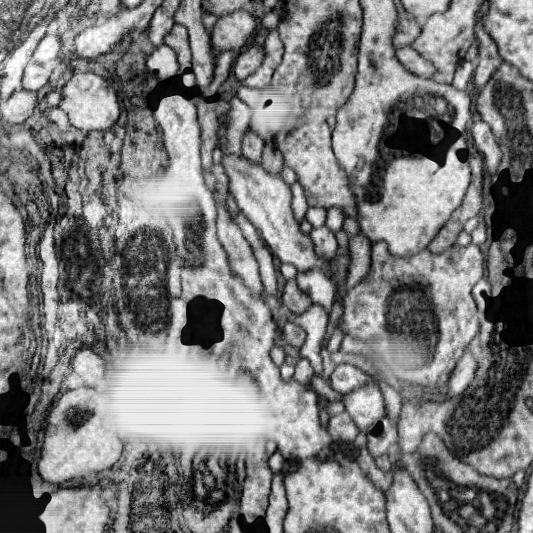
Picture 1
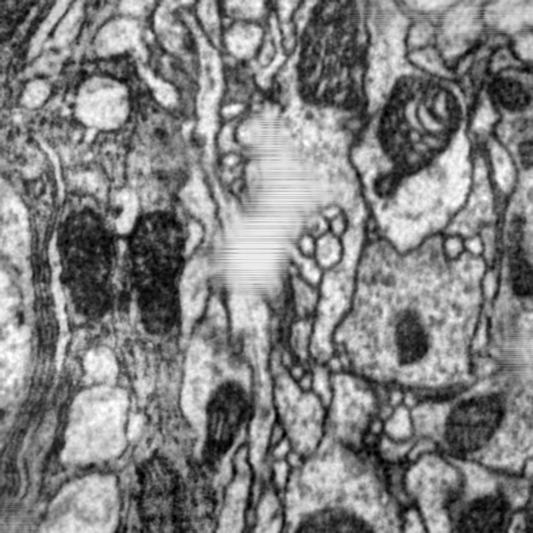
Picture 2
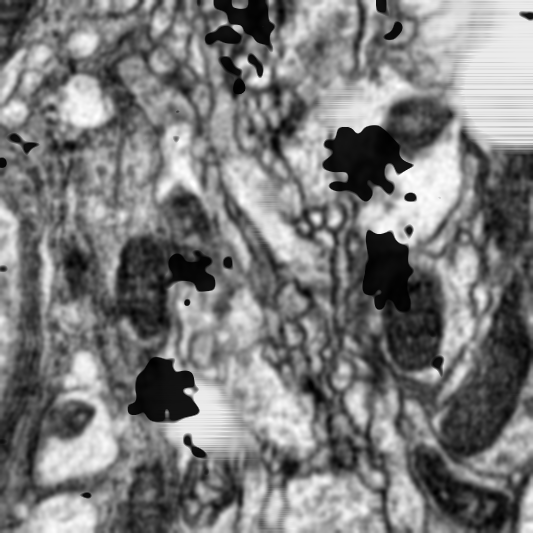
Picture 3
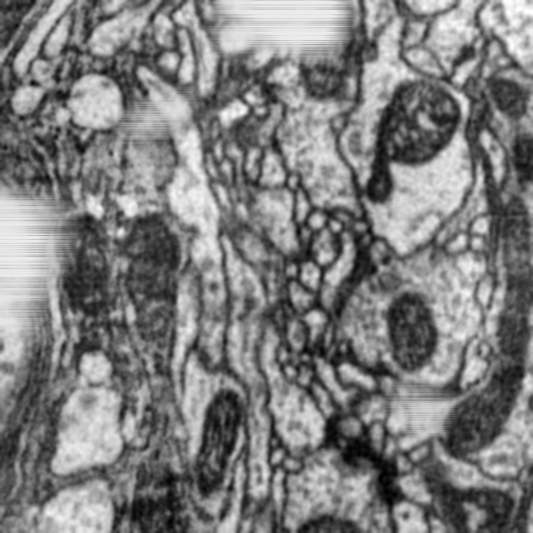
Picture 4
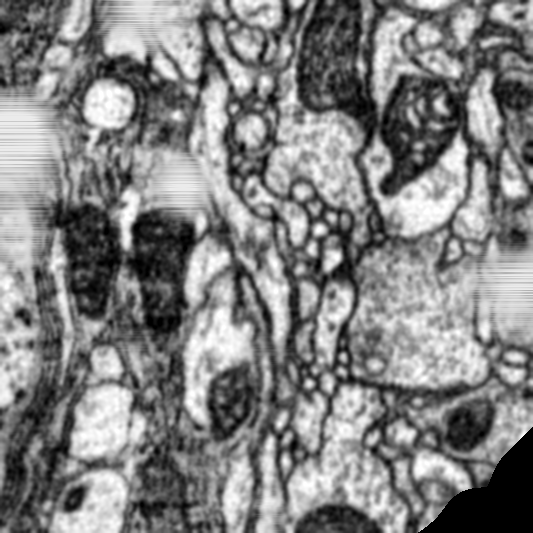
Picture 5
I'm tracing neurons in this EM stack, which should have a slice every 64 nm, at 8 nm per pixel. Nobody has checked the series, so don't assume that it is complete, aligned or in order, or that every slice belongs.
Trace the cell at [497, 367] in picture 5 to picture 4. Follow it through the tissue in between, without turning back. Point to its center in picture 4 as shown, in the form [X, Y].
[476, 367]

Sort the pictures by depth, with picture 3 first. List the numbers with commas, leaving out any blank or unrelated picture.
3, 1, 4, 2, 5

